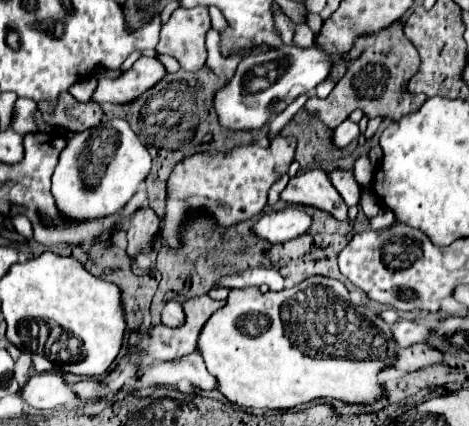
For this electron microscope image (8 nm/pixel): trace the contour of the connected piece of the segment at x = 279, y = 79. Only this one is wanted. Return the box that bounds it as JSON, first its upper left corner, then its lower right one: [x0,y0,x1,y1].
[214,36,372,130]

